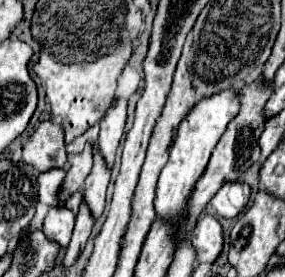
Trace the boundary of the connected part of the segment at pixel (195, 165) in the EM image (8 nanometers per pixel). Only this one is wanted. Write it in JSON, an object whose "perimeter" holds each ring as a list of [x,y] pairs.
{"perimeter":[[[234,87],[218,91],[202,101],[198,101],[188,115],[182,119],[182,123],[176,129],[176,135],[170,145],[170,157],[164,165],[160,177],[158,177],[158,189],[156,189],[156,213],[166,219],[180,221],[186,209],[186,197],[190,195],[190,189],[194,187],[194,181],[202,175],[202,169],[206,169],[206,161],[210,159],[210,153],[214,145],[220,141],[222,133],[226,131],[226,125],[238,115],[240,101],[238,91]]]}

